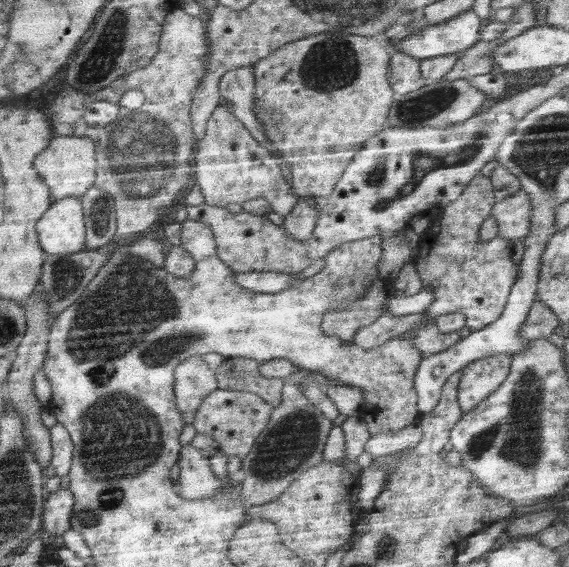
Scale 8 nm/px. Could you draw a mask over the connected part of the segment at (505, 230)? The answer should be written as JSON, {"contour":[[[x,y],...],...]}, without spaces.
{"contour":[[[517,190],[513,196],[499,200],[493,205],[490,218],[496,223],[497,237],[510,242],[525,238],[531,231],[532,209],[529,196]]]}

